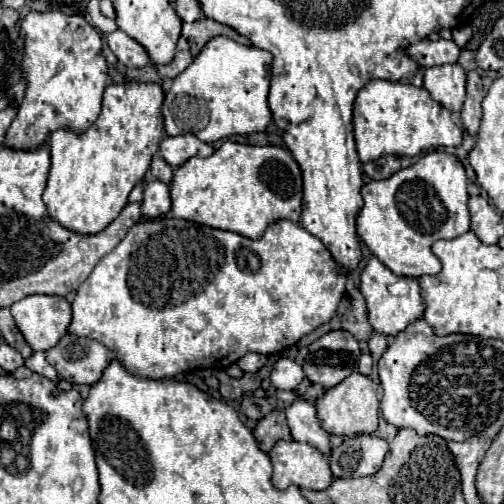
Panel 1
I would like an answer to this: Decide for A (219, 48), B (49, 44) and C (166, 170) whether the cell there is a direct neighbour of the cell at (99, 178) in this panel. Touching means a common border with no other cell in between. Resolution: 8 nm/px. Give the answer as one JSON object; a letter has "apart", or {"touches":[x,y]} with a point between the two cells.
{"A":{"touches":[161,112]},"B":{"touches":[90,125]},"C":{"touches":[150,164]}}

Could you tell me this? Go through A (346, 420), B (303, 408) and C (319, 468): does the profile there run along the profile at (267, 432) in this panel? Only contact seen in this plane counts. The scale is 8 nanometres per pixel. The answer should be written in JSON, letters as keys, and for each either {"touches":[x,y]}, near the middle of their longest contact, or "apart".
{"A":"apart","B":{"touches":[287,423]},"C":{"touches":[277,441]}}

